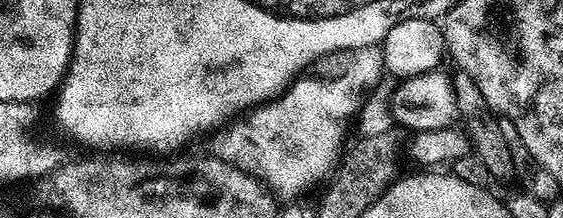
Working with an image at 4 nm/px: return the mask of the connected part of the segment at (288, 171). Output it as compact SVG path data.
M373 44L354 52L353 65L342 78L295 79L281 95L255 104L225 125L220 155L240 170L257 176L279 197L301 197L298 195L305 188L312 187L314 180L339 163L340 148L338 152L337 142L330 140L330 120L351 119L362 107L364 90L375 88L383 76L382 50Z

